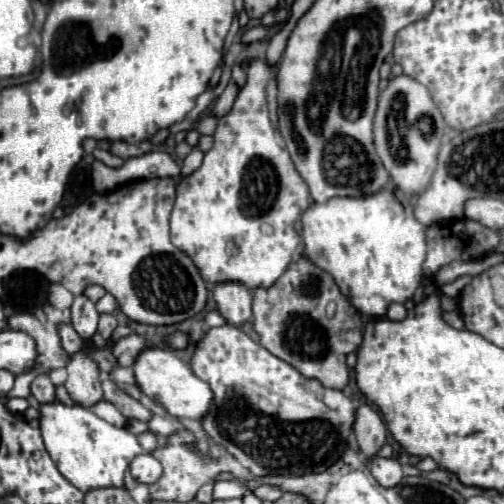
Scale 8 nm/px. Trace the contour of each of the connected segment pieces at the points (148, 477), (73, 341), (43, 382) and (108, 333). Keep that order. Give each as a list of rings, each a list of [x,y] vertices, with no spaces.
[[[148,452],[136,456],[130,464],[130,472],[136,478],[136,482],[142,484],[154,484],[162,476],[162,464]]]
[[[58,324],[58,336],[60,336],[60,344],[62,348],[72,354],[72,352],[78,352],[84,342],[80,340],[80,336],[76,334],[76,330],[70,326],[70,324]]]
[[[38,374],[32,384],[30,384],[30,390],[32,390],[32,396],[40,402],[40,404],[48,404],[48,402],[54,402],[56,396],[54,396],[54,384],[50,382],[48,374]]]
[[[102,314],[100,316],[100,322],[98,322],[98,332],[102,334],[104,340],[110,340],[112,338],[114,328],[116,328],[116,318],[112,314]]]

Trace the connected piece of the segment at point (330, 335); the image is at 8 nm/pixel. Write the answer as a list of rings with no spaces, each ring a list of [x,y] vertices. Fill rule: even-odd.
[[[300,256],[296,262],[290,264],[288,272],[284,272],[284,276],[280,276],[280,280],[276,280],[276,284],[272,288],[268,288],[268,290],[258,288],[254,292],[252,308],[254,308],[254,330],[260,334],[260,342],[268,352],[272,352],[280,360],[288,362],[290,366],[294,366],[302,376],[320,380],[322,386],[326,386],[326,388],[344,390],[348,386],[350,370],[346,366],[344,356],[358,350],[362,344],[362,318],[348,304],[348,300],[340,294],[338,286],[334,284],[332,276],[328,276],[328,272],[316,268],[306,258]],[[330,300],[336,304],[334,318],[326,318],[326,306]]]

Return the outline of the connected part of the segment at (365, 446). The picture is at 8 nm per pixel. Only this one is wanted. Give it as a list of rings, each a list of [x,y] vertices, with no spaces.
[[[360,404],[356,408],[356,420],[354,420],[354,434],[358,440],[358,446],[364,454],[374,456],[386,442],[386,426],[370,404]]]

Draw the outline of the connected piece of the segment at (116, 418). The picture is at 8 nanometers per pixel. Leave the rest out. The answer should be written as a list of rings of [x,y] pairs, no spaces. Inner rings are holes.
[[[100,400],[100,402],[94,404],[90,410],[92,410],[96,416],[100,416],[102,420],[106,420],[106,422],[110,422],[110,424],[114,424],[114,426],[124,426],[124,424],[126,424],[126,418],[116,410],[114,404],[110,404],[110,402],[106,402],[106,400]]]

